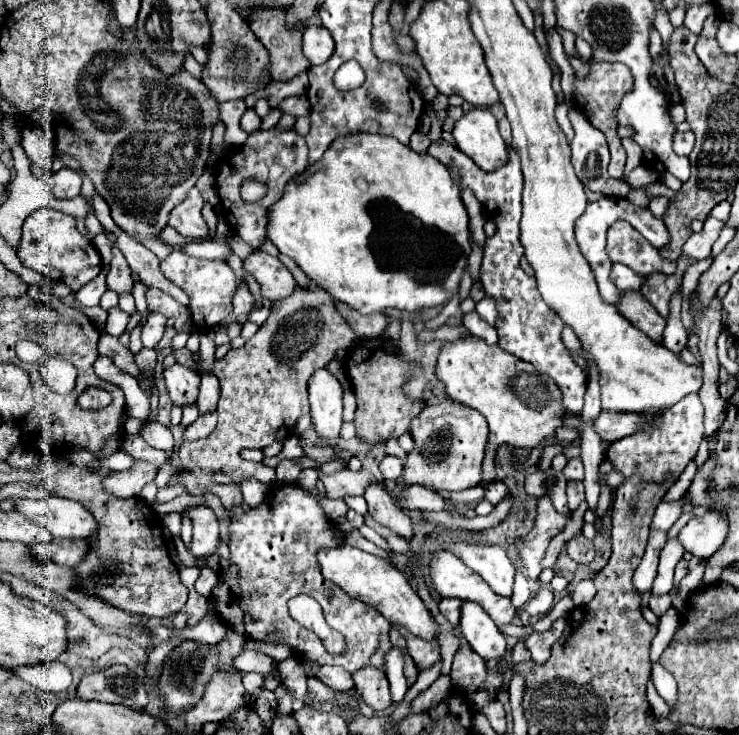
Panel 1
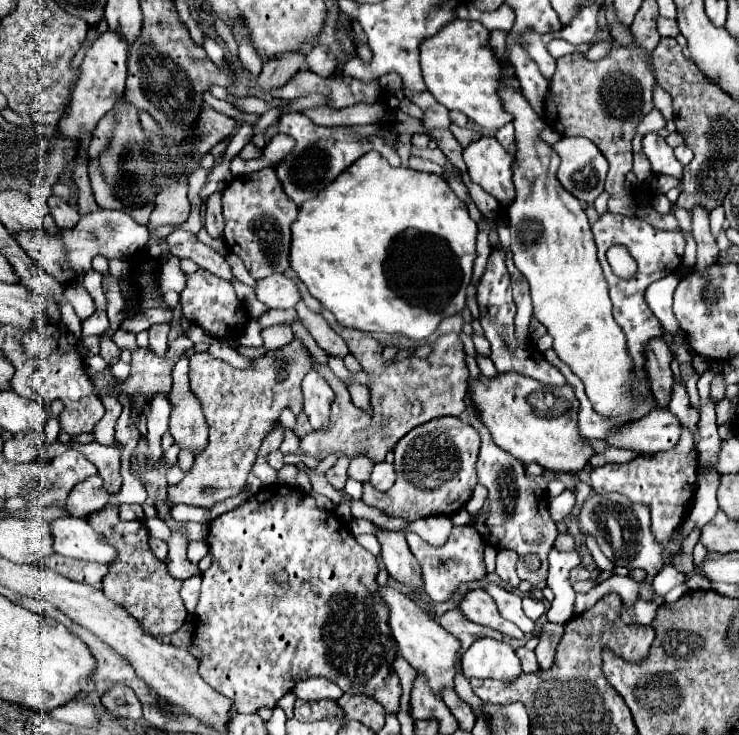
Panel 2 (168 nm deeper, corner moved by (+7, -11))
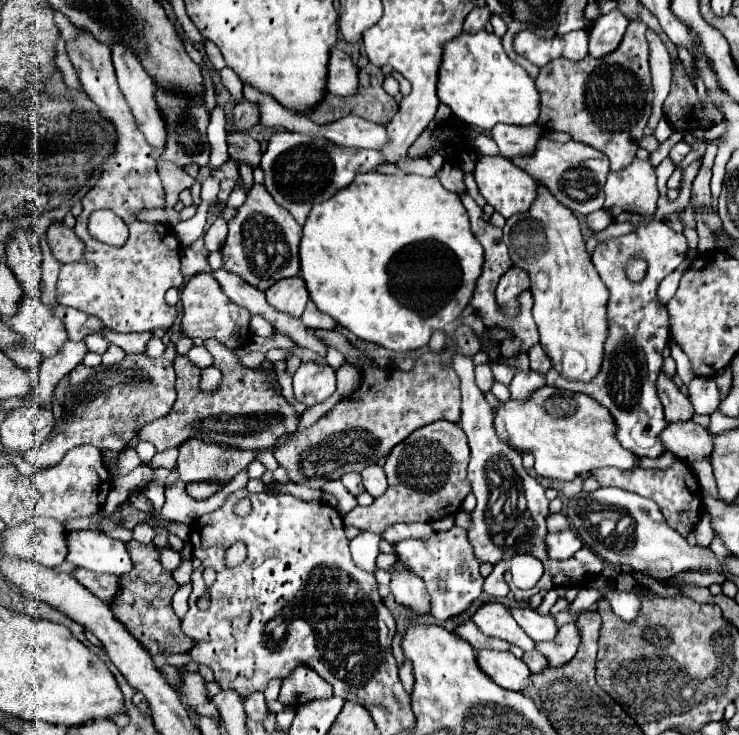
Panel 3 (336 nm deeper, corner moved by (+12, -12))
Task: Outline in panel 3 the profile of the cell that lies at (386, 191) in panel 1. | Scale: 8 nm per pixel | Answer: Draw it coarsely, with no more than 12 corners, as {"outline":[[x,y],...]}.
{"outline":[[356,174],[302,228],[310,300],[406,352],[484,250],[438,178]]}

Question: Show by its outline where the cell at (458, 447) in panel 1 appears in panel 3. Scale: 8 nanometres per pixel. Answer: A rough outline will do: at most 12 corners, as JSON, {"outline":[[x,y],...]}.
{"outline":[[458,424],[418,428],[390,454],[396,476],[346,526],[382,534],[434,522],[470,494]]}

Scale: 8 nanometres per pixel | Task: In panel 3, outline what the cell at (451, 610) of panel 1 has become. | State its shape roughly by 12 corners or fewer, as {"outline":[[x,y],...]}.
{"outline":[[472,620],[454,628],[454,634],[472,648],[508,650],[510,644],[484,636]]}

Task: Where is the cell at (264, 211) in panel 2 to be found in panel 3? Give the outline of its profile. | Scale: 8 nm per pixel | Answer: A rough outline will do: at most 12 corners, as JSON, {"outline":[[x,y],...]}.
{"outline":[[254,184],[224,268],[258,290],[298,276],[300,224]]}

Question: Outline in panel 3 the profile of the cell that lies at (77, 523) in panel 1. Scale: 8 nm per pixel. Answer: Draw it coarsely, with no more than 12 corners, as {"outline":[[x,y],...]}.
{"outline":[[100,530],[64,536],[66,560],[92,572],[132,570],[124,542]]}

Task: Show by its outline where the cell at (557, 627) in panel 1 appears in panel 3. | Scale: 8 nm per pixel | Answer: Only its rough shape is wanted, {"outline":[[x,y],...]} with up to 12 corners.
{"outline":[[564,624],[554,640],[536,642],[548,666],[564,666],[576,654],[576,626]]}

